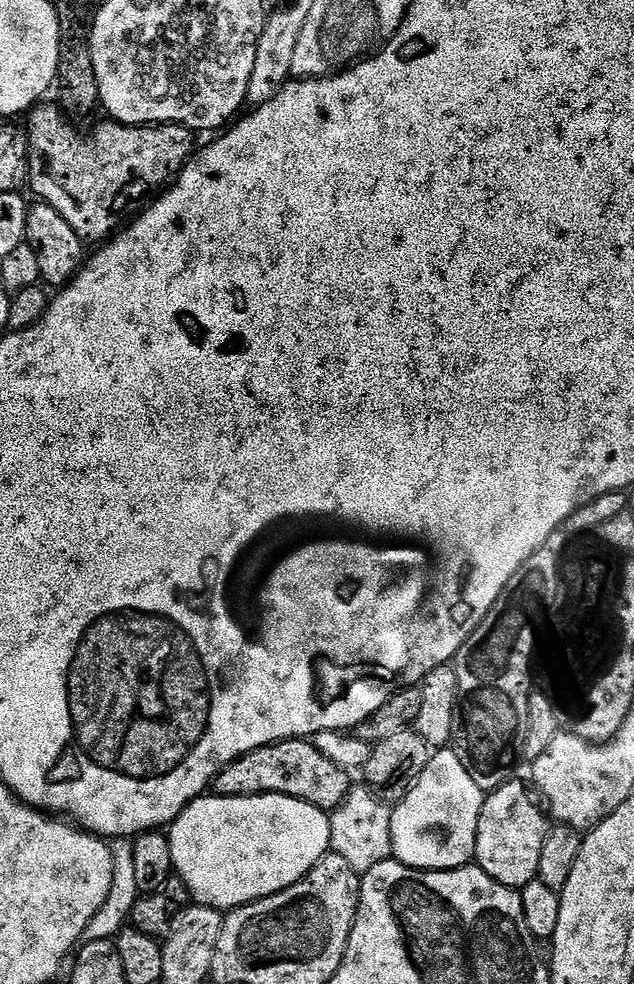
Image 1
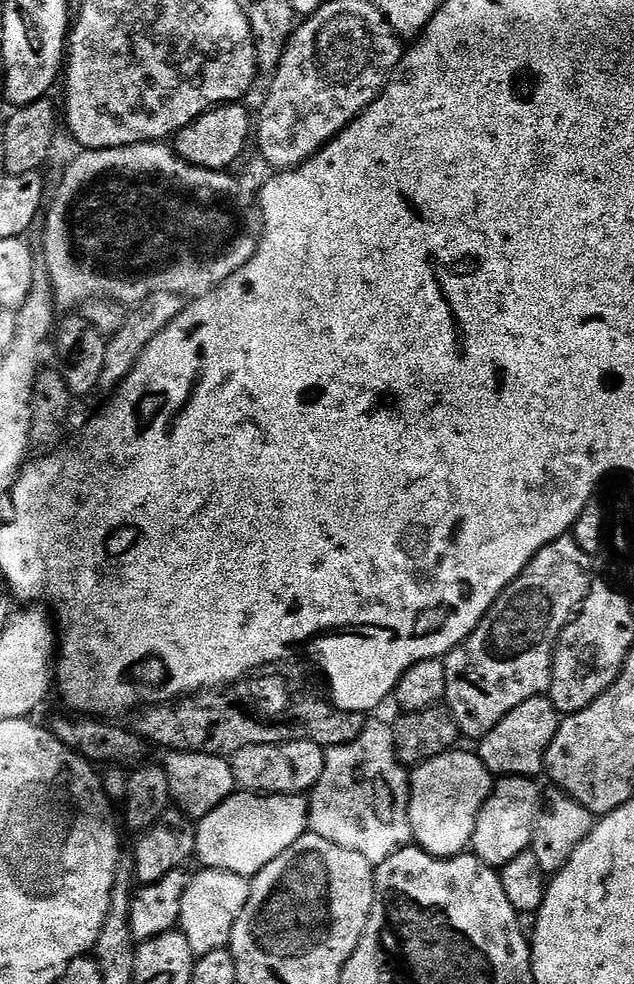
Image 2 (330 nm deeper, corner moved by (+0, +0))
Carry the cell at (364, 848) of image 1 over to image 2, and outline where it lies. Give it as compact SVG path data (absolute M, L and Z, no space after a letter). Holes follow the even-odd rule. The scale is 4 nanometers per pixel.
M370 722L354 742L325 751L322 778L310 793L308 823L326 842L346 846L379 866L413 843L411 797L410 772L396 755L393 725Z

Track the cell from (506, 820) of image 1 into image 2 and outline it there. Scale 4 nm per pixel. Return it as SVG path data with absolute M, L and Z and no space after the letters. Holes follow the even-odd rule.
M526 776L499 777L476 820L472 836L473 853L495 869L501 869L531 847L533 828L543 803L542 788L535 779Z

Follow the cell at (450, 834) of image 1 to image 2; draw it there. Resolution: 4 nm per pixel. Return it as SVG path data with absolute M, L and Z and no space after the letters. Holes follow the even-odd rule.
M450 751L419 765L410 776L412 835L415 843L431 856L458 856L471 845L476 820L494 787L493 777L479 755L460 751Z

